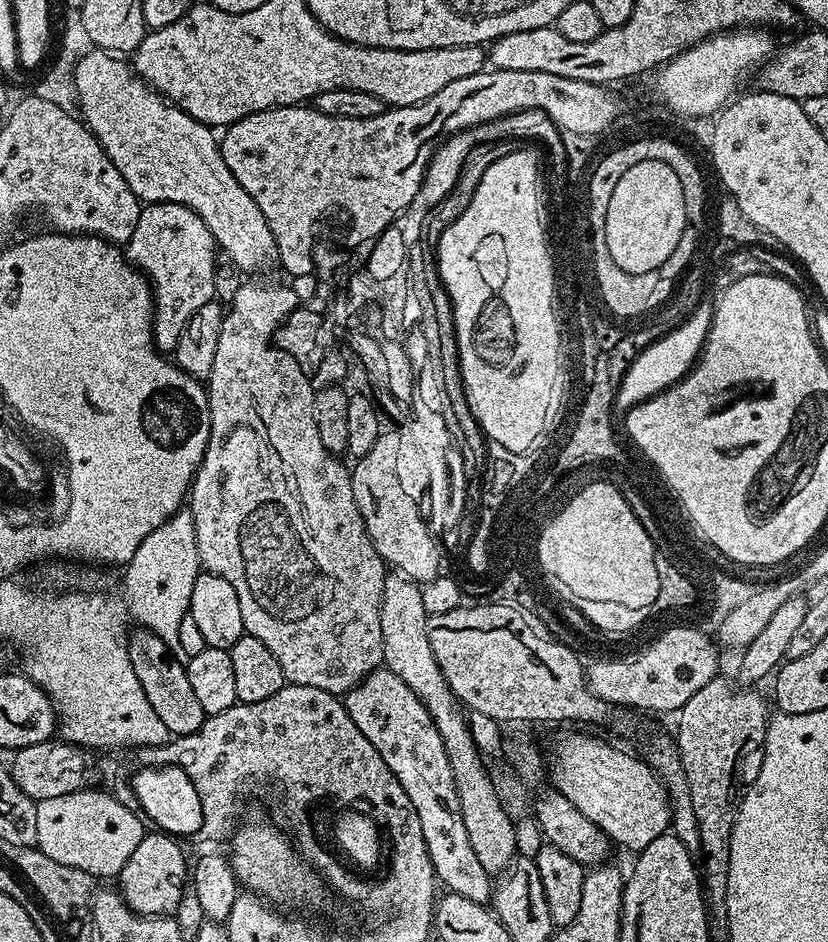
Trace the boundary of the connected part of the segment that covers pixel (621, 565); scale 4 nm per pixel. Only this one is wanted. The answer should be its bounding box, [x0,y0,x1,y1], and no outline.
[537,485,658,607]

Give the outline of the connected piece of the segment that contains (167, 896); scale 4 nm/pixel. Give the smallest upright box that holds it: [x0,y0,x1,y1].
[118,830,190,917]

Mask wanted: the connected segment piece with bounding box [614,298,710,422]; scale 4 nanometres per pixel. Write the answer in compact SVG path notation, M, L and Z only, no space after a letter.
M710 298L702 299L686 320L688 321L681 328L669 331L656 343L649 345L629 366L619 392L615 395L614 412L621 421L626 422L633 410L638 410L643 405L651 405L653 400L660 400L660 395L666 391L666 386L671 386L672 382L678 380L684 372L700 372L702 358L698 358L698 348L702 346L704 334L708 330Z

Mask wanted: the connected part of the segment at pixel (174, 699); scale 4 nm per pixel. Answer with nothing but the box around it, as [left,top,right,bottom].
[128,627,205,737]

